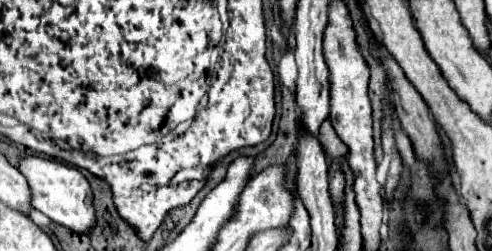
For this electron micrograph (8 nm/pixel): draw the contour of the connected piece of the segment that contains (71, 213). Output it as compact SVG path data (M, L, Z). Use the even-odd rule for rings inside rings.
M26 154L20 158L18 170L22 176L26 176L30 186L30 204L46 214L52 222L62 224L74 232L90 234L90 228L94 226L94 206L92 206L92 190L88 180L82 176L80 170L60 164L58 160L46 160L34 154Z

